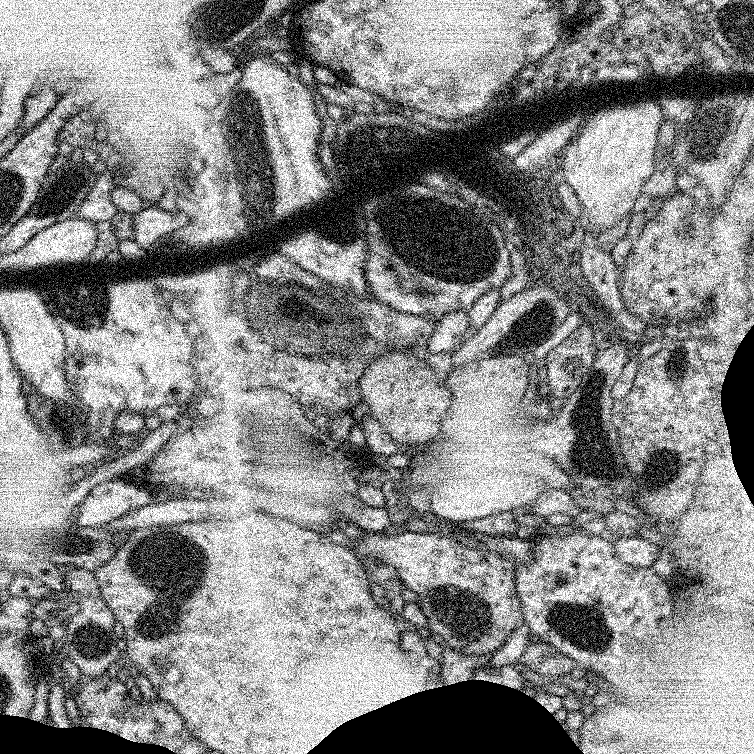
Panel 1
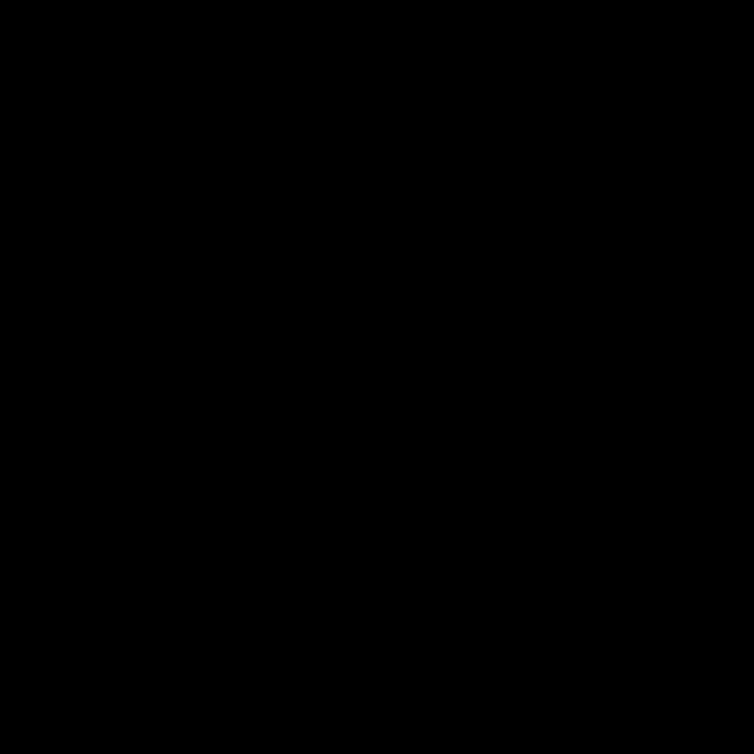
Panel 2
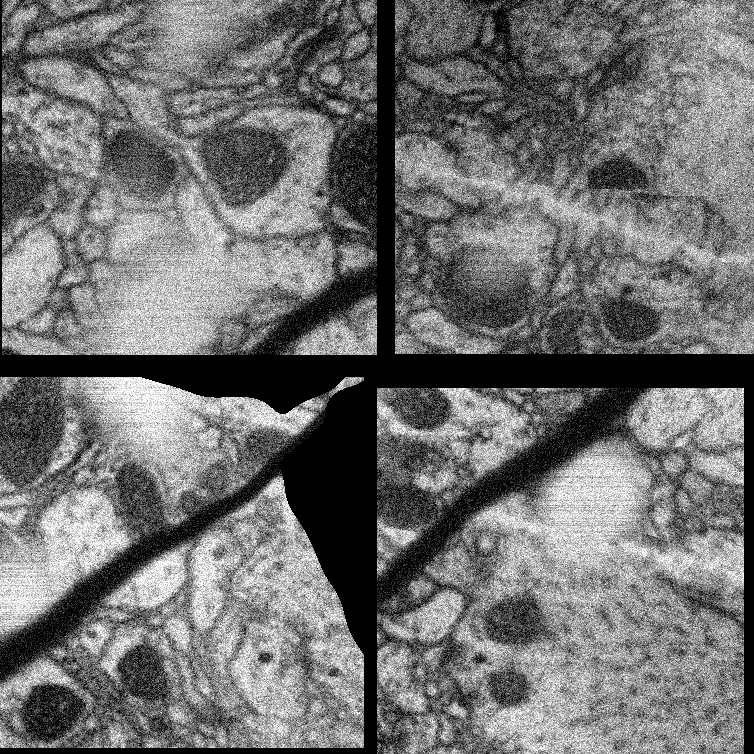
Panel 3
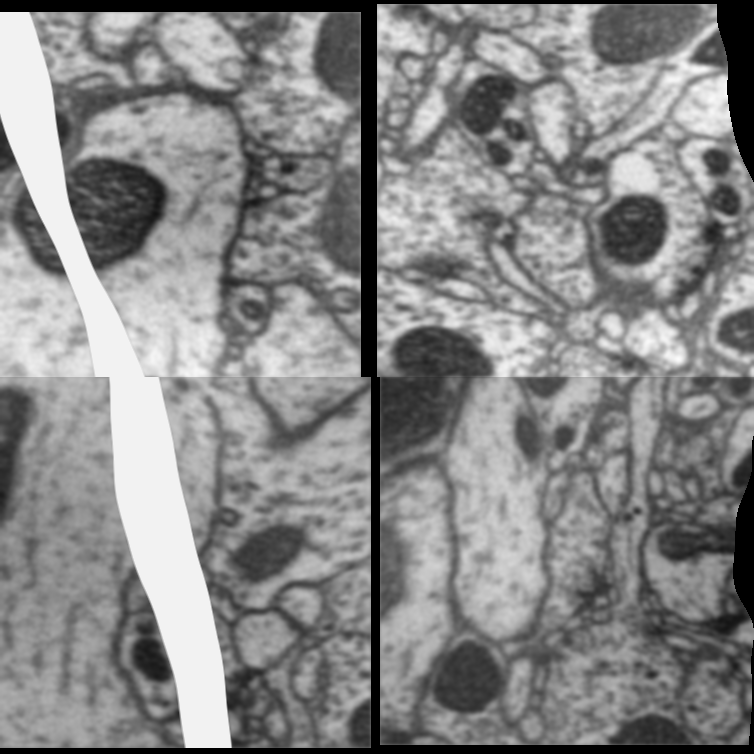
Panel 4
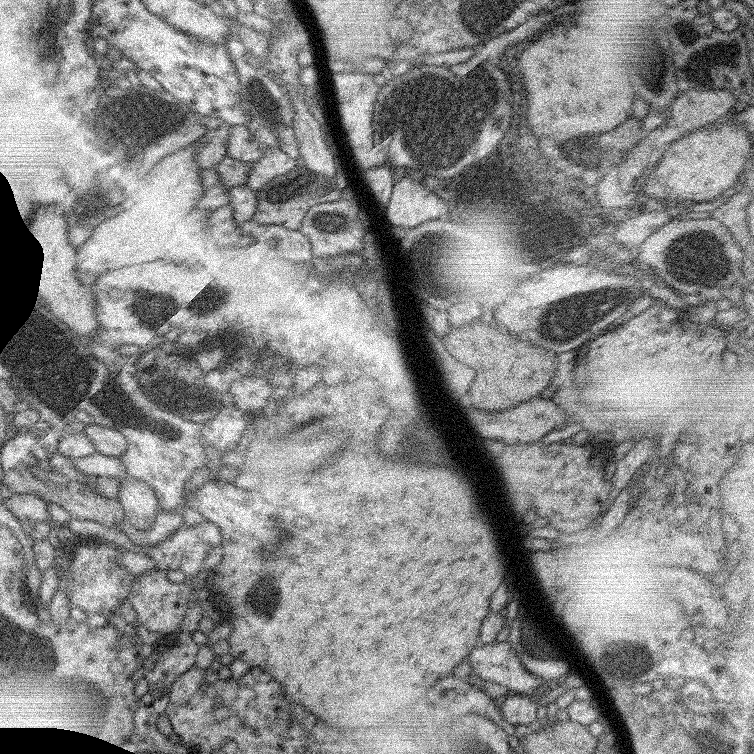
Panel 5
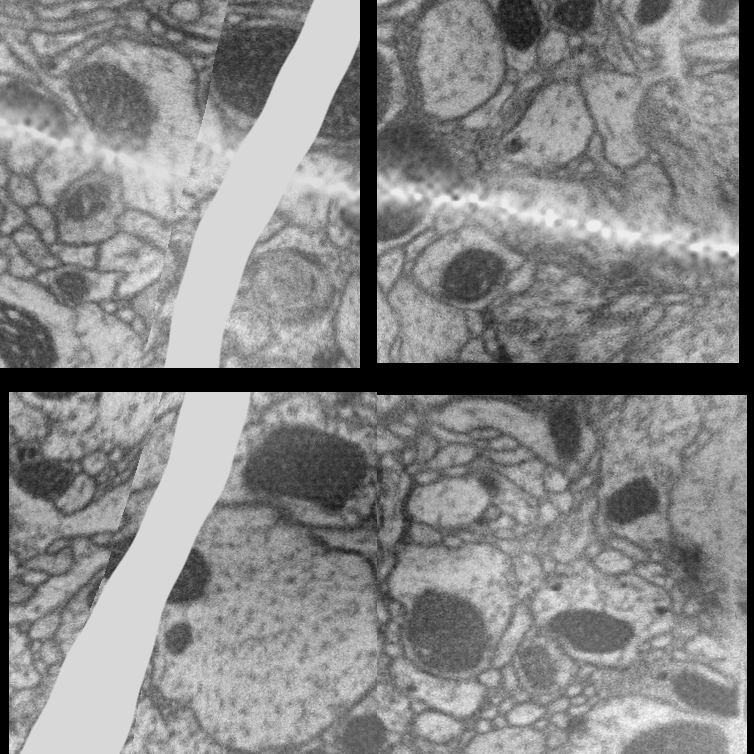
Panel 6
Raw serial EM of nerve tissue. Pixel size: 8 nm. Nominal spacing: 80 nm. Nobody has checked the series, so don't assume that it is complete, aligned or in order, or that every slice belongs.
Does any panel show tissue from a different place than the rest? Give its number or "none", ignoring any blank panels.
4

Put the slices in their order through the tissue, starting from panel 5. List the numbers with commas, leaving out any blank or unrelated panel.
5, 3, 6, 1

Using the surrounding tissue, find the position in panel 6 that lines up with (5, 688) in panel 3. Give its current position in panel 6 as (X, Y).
(436, 254)

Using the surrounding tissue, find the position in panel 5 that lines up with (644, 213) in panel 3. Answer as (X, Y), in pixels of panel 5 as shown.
(659, 532)

